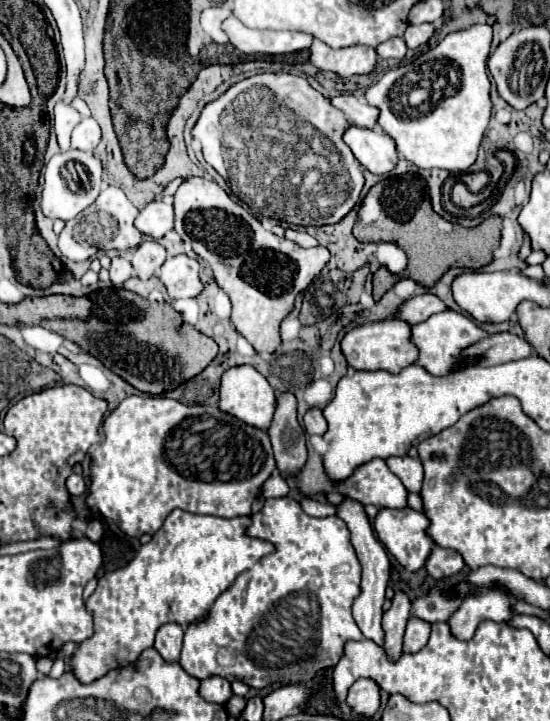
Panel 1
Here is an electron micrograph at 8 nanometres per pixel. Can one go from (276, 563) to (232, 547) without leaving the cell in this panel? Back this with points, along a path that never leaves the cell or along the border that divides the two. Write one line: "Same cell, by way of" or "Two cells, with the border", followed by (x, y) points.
Two cells, with the border (243, 572), (254, 568), (265, 556), (272, 554), (274, 550), (272, 543), (269, 541), (250, 537), (246, 535), (245, 531)

